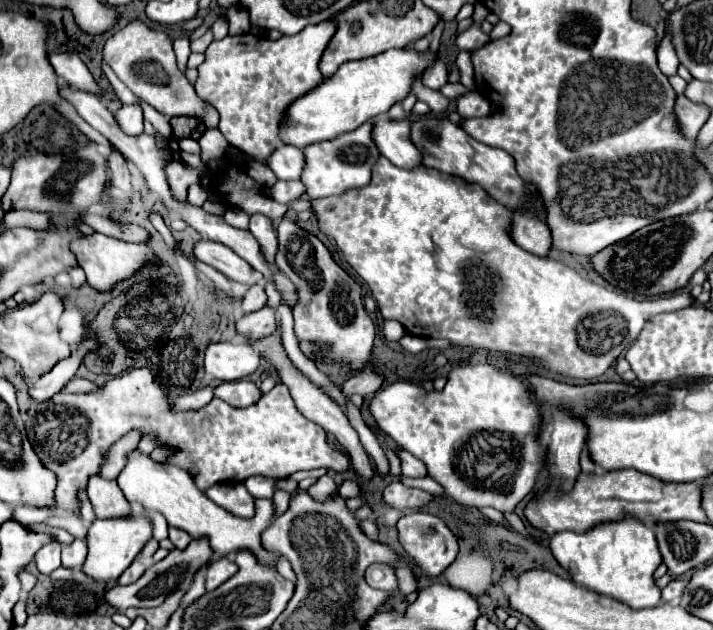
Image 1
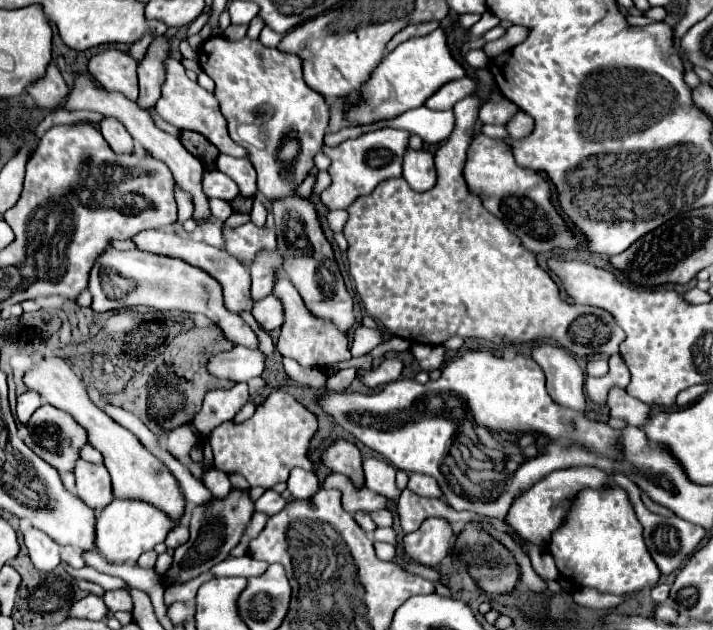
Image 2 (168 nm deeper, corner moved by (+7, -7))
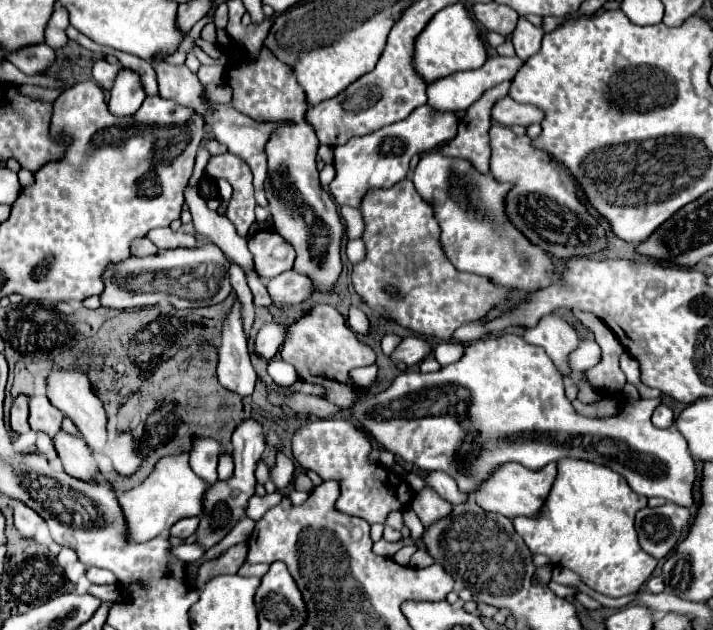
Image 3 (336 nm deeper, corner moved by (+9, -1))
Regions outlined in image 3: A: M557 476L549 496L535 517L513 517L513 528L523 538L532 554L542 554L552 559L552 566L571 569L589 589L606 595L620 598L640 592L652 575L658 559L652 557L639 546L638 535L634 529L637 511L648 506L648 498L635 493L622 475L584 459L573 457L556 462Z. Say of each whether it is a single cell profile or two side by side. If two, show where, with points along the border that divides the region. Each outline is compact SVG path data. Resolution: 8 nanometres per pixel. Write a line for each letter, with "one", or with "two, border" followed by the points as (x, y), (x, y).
A: one

